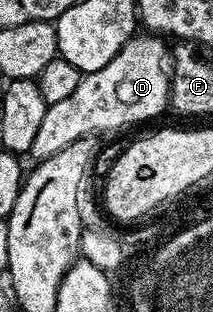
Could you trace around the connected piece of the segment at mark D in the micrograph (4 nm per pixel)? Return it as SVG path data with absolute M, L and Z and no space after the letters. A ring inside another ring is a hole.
M157 36L144 37L130 38L129 43L111 60L111 64L99 68L97 72L84 75L75 92L71 92L61 103L46 107L43 121L39 124L38 135L35 136L30 150L30 155L35 156L36 161L49 158L77 139L94 135L95 132L123 128L126 124L145 122L168 109L171 76L167 69L167 58L165 62L165 46L161 43L164 41Z

